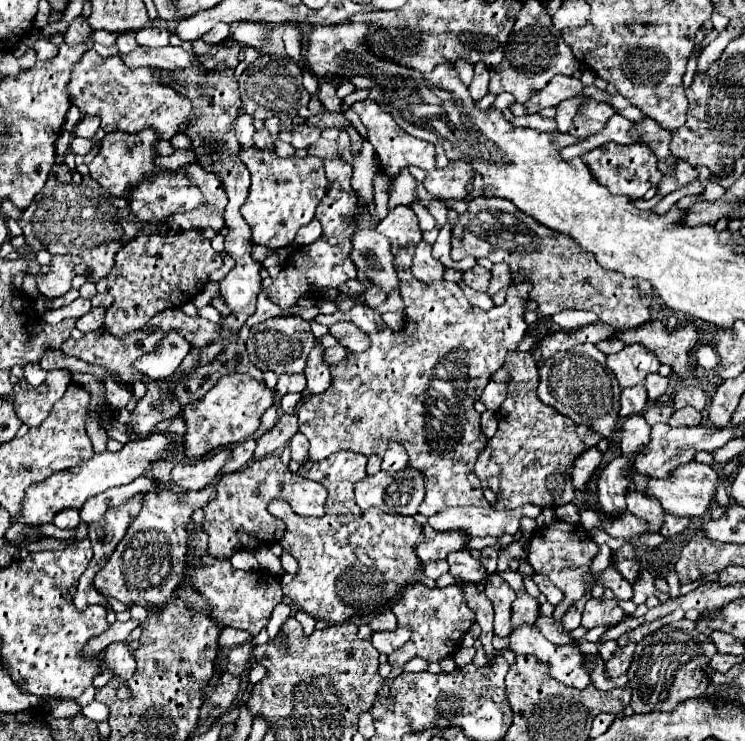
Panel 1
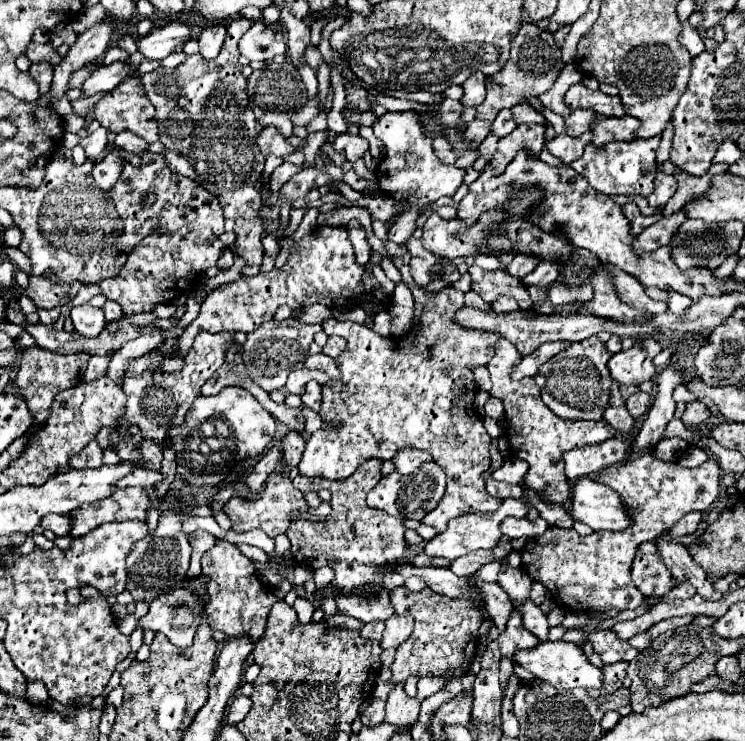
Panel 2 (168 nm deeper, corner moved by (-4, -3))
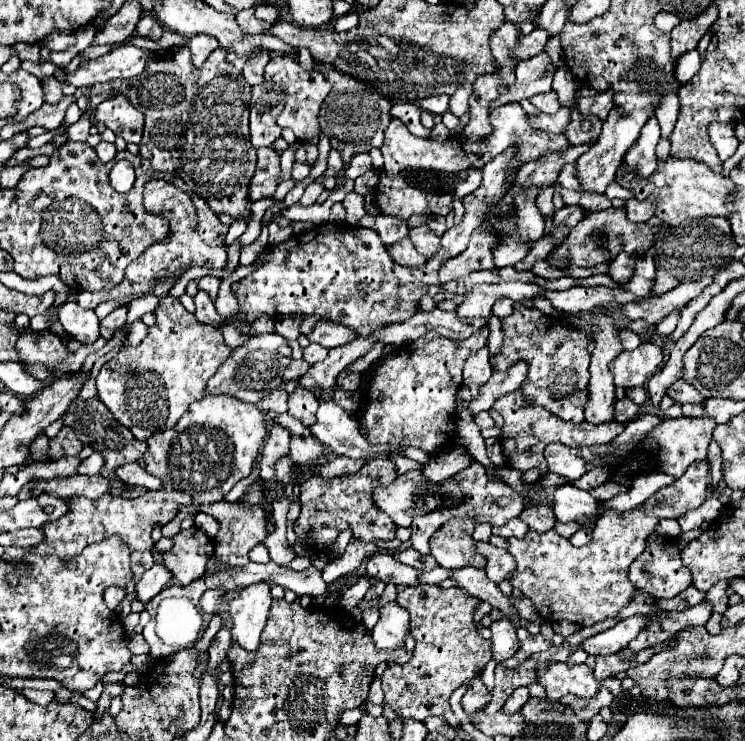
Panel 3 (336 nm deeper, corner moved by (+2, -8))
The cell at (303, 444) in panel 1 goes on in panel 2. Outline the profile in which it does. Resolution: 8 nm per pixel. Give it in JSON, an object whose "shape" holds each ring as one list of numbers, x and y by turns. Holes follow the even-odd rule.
{"shape":[[290,430,288,434,282,436,280,440,280,452,282,452,282,460,288,468,296,466,300,462,300,456,304,452,304,438,300,434,296,434,294,430]]}

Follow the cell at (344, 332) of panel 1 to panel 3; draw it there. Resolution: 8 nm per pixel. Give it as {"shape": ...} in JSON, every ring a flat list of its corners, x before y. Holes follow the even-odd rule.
{"shape":[[310,343,310,345,304,349,304,359,306,359,310,365,314,365,316,361,324,361,326,355,328,355,328,349,322,347,322,345,318,345,318,343]]}

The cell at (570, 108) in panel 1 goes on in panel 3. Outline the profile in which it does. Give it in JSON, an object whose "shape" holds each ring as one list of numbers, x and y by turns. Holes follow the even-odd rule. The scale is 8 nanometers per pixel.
{"shape":[[554,91,550,93,544,93,544,95,534,95,530,99,530,103,534,107,538,107,542,113,554,113,560,109,560,103,558,103,558,95,554,95]]}

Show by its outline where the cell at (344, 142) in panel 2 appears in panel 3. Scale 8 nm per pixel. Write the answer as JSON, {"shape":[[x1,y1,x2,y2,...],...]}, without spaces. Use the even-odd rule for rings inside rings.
{"shape":[[356,153,356,155,352,155,352,159,350,159,344,175,346,175,348,179,356,179,356,177,364,175,368,169,372,169,370,155,368,155,368,153]]}

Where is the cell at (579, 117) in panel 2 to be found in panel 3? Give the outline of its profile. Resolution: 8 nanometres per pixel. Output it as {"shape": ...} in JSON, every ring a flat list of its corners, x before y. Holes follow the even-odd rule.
{"shape":[[562,107,554,115,540,113,540,115,532,115,530,117,530,125,532,127,542,129,542,131,550,131,550,133,564,133,568,123,570,123,570,109,568,107]]}

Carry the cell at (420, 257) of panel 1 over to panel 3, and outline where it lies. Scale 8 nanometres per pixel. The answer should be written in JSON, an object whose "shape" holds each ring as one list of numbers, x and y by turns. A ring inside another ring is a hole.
{"shape":[[402,239,402,241,394,243,394,245,388,245,386,251,394,259,394,263,398,263,402,267,422,267,422,263,426,263,426,257,420,255,414,249,414,245,410,243,410,239]]}

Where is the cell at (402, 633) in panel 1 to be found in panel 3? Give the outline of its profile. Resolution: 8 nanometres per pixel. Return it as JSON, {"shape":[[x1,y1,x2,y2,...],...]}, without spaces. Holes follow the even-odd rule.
{"shape":[[396,601,388,603,384,609,380,609,380,619,370,631,374,645,384,651,402,649,408,633,408,623,410,623,408,611,402,609]]}

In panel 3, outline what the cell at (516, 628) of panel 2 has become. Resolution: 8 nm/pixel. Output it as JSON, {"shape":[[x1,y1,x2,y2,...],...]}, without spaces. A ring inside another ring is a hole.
{"shape":[[518,629,516,635,518,635,518,639,520,639,520,651,514,653,514,657,502,661,502,665,506,665,506,667,516,667,516,665,524,663,528,657,532,657,534,653,548,651,548,649,552,647,552,643,548,643,542,635,534,637,534,635,530,635,526,629]]}

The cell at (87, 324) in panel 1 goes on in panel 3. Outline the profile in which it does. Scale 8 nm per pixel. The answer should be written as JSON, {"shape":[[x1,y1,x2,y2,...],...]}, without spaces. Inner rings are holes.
{"shape":[[64,303,58,309,58,319,68,335,86,345,100,337,100,319,92,309,82,309,78,303]]}

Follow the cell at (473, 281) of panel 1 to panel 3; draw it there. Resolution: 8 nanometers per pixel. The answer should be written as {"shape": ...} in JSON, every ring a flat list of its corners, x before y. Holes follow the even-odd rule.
{"shape":[[514,303,511,315,501,320,504,333,502,351,490,359,494,369,506,369,514,361,524,359,530,363,522,393,532,405,540,405,556,417,570,423,584,423,586,407,586,385,590,375,590,353,586,349,586,335,564,321,564,317,546,317,538,309,528,309,522,303],[550,319,554,319,550,323]]}

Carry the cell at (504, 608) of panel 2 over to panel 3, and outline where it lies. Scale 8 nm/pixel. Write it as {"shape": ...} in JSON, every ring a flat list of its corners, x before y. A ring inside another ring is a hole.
{"shape":[[498,619,492,621,490,625,492,631,492,655,496,661,508,659,518,651,518,637,516,637,516,627,508,619]]}

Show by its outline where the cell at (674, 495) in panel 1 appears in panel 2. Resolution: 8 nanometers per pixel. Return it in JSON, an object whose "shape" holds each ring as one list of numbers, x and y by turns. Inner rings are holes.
{"shape":[[644,454,642,458,624,462,620,466,614,464,614,466,604,468,602,472,598,472,598,476,594,480,604,484,606,488,614,490,620,496,620,500,624,502,624,506,630,512,632,524,620,532,594,532,590,536,580,536,574,528,564,530,558,526,548,526,548,530,540,538,528,538,526,540,526,546,520,552,522,568,528,572,532,582,540,582,550,592,550,598,554,600,556,606,560,606,568,612,582,614,582,612,636,610,644,600,644,594,634,586,634,582,630,578,630,566,632,566,632,560,638,552,638,546,642,542,654,540,664,530,672,528,684,514,694,512,694,510,706,512,718,498,720,468,718,468,714,458,708,458,698,468,680,468,674,462,666,464,666,462,658,460,654,454]]}

